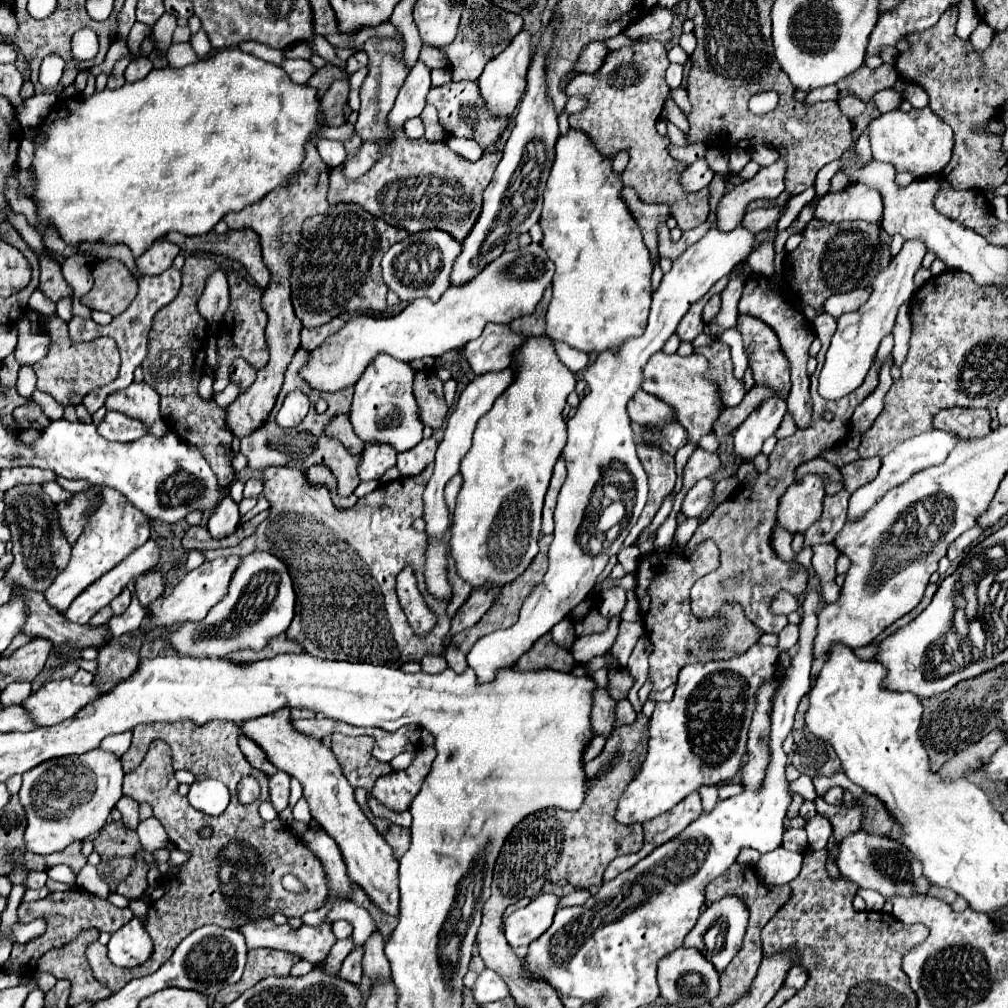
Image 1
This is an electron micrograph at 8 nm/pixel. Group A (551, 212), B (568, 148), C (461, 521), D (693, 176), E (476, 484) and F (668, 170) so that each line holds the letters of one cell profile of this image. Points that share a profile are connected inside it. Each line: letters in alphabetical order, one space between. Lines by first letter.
A B
C E
D
F

